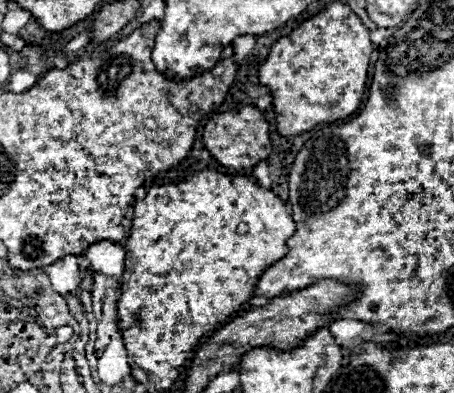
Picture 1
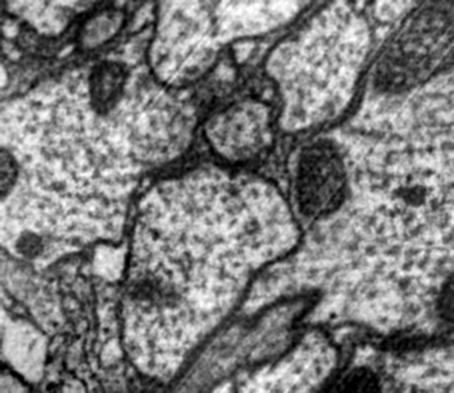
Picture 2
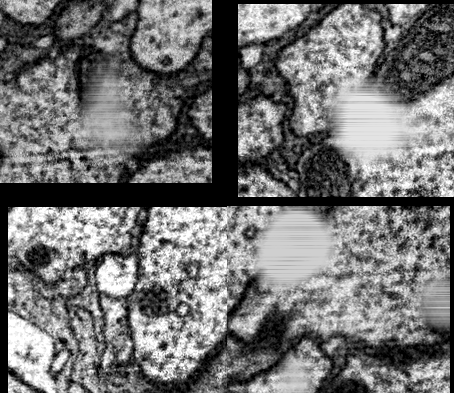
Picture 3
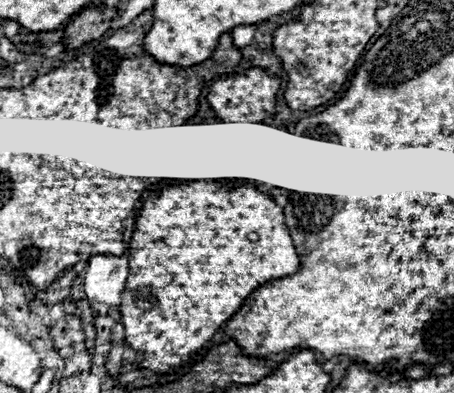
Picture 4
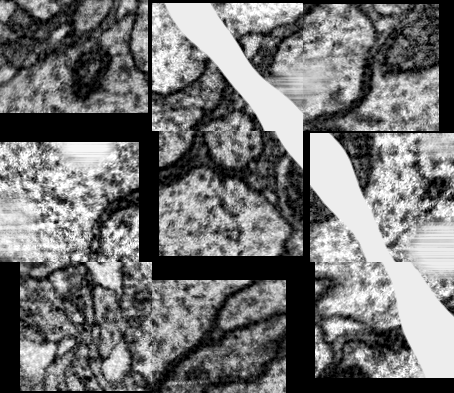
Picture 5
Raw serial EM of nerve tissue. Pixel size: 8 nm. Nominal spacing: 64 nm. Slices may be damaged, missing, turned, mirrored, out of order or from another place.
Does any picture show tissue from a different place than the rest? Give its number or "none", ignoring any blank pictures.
none

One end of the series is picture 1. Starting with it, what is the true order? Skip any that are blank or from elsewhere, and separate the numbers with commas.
1, 5, 2, 3, 4

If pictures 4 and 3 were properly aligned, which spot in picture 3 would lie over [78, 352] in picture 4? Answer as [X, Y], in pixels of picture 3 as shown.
[89, 342]

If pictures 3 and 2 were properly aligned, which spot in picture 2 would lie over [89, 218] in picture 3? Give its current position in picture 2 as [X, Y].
[81, 208]

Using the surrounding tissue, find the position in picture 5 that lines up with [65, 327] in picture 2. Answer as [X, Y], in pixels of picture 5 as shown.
[68, 334]

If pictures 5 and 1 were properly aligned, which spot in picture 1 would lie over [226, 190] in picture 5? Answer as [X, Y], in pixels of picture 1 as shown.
[235, 186]

